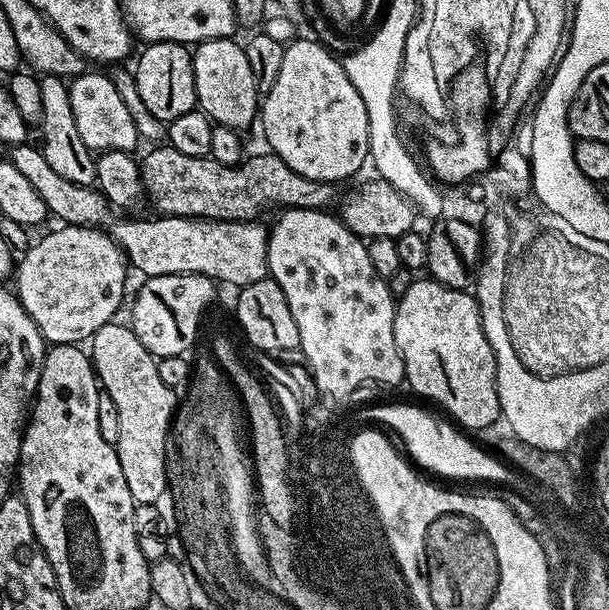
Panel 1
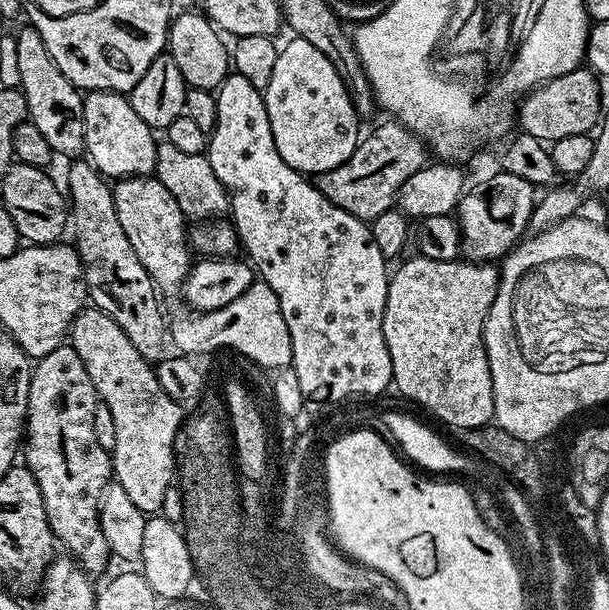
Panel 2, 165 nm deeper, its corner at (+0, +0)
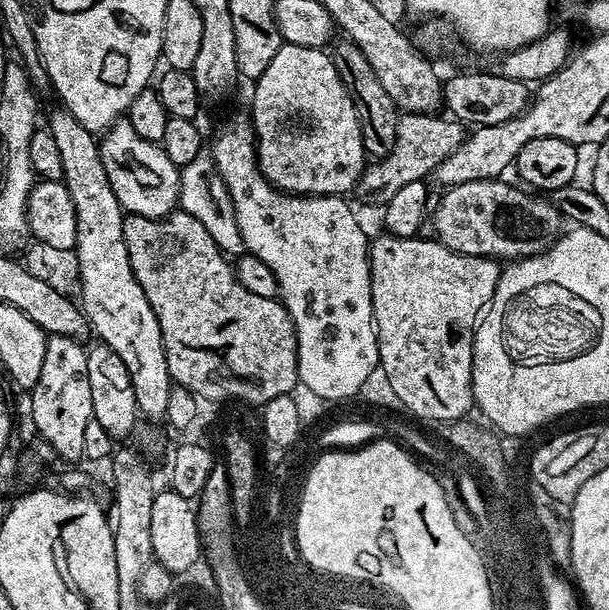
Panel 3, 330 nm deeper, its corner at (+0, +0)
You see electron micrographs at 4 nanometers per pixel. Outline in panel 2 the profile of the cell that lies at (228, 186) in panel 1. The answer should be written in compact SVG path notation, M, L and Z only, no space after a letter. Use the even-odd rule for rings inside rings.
M388 118L385 124L378 125L369 136L367 133L361 139L354 154L350 154L342 166L315 173L314 183L320 193L334 202L334 206L346 210L346 214L354 214L354 218L371 222L397 203L402 182L418 174L418 170L422 170L429 160L430 152L423 140L406 125Z

